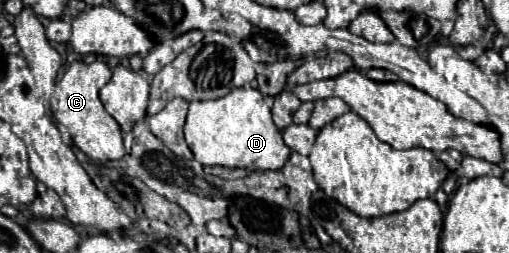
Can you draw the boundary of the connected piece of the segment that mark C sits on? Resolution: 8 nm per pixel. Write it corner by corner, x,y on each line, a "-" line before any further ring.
73,61
71,65
65,67
63,75
55,83
55,91
49,99
49,109
57,117
57,123
67,129
71,135
73,143
93,161
111,161
111,159
121,159
123,157
123,141
121,141
121,131
117,123
105,113
101,101
99,101
99,87
105,85
111,79
111,69
95,61
91,65
83,61

